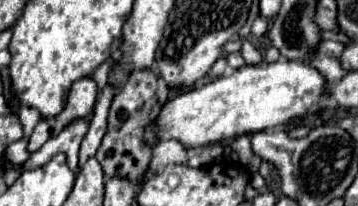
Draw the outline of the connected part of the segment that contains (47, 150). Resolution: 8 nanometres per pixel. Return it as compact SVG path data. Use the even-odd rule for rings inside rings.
M77 118L77 120L69 122L61 130L61 134L53 136L37 152L31 154L31 158L25 164L25 168L39 168L47 160L51 160L51 156L55 156L55 152L65 152L69 168L75 170L77 162L79 162L79 146L81 146L83 136L87 134L87 128L89 128L89 120L87 118Z

